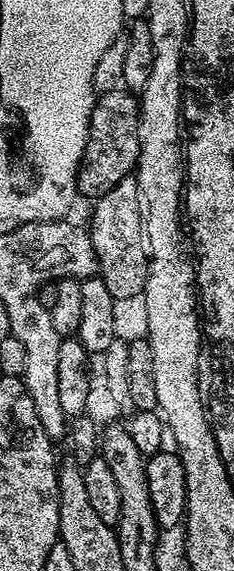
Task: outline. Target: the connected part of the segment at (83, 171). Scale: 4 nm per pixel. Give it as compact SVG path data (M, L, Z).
M128 89L103 91L96 96L83 165L77 168L77 190L89 201L111 193L119 181L134 174L141 152L141 104L138 96Z

